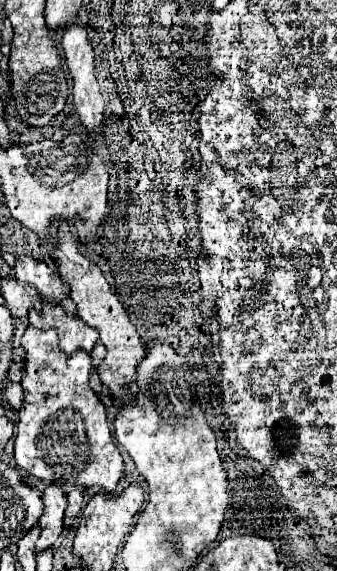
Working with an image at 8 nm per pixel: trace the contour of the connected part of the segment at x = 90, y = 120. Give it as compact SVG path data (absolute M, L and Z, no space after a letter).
M78 20L70 22L70 24L64 28L62 52L64 52L64 58L66 58L68 70L70 70L70 74L72 74L72 80L74 80L74 88L72 88L72 94L74 94L74 110L78 112L80 122L86 126L86 130L88 130L88 132L94 132L94 130L98 130L100 124L102 124L104 100L102 100L102 94L100 94L96 76L94 76L94 52L92 52L92 46L88 44L86 30L82 28L82 24L80 24Z

